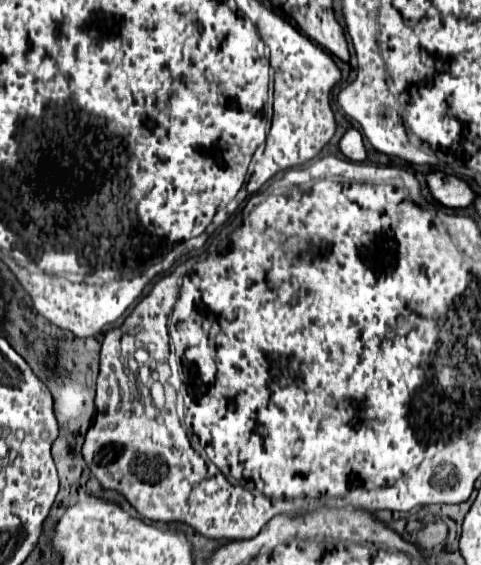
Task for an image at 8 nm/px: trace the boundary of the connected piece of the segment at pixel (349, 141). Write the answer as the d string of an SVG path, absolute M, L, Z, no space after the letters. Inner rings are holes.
M348 129L342 139L340 139L340 151L350 159L350 161L364 161L366 159L366 149L362 145L362 135L356 129Z

